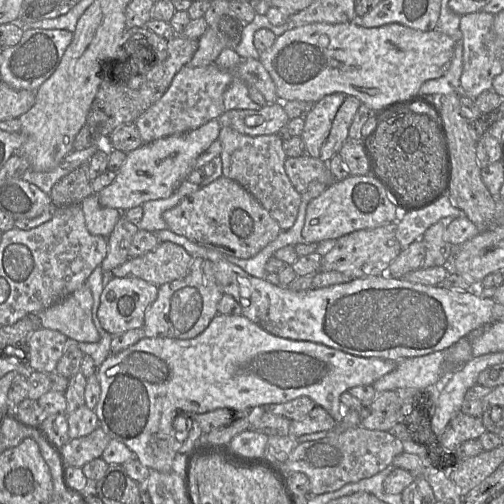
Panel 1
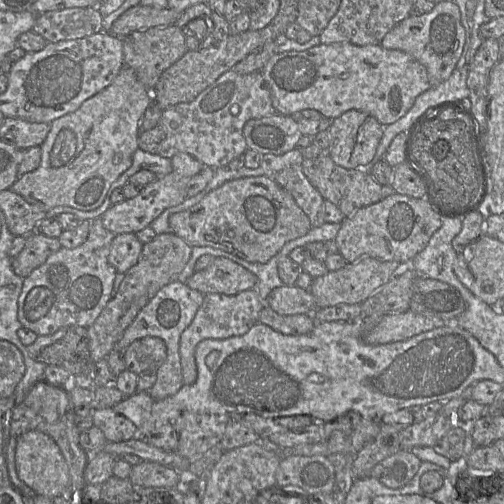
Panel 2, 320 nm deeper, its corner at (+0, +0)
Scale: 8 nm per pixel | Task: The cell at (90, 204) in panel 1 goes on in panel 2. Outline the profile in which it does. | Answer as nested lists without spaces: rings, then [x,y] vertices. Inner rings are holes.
[[[117,234],[111,242],[108,261],[118,273],[124,274],[137,263],[142,247],[135,234]]]

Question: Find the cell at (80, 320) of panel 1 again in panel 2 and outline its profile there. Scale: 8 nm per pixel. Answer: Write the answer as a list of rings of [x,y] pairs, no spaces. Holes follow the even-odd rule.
[[[156,337],[135,340],[123,352],[125,369],[138,375],[145,371],[156,371],[166,357],[166,344]]]

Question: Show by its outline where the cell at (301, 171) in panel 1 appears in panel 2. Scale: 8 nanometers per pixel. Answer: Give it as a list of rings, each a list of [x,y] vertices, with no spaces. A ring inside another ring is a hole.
[[[328,154],[316,159],[304,159],[302,171],[323,199],[333,203],[345,218],[351,216],[359,209],[375,204],[395,193],[391,186],[377,183],[368,169],[342,168],[335,164]]]

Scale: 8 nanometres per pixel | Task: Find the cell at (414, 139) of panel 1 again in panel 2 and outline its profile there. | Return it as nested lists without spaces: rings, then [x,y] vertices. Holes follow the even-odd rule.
[[[431,119],[420,124],[410,137],[410,152],[430,177],[435,203],[447,211],[463,211],[479,205],[484,175],[472,127],[463,121]]]

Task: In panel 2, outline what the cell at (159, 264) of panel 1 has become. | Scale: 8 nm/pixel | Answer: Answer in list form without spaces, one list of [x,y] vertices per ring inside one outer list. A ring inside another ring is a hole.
[[[215,257],[205,269],[195,271],[185,284],[204,295],[235,295],[245,290],[253,290],[256,281],[257,277],[243,266],[227,258]]]

